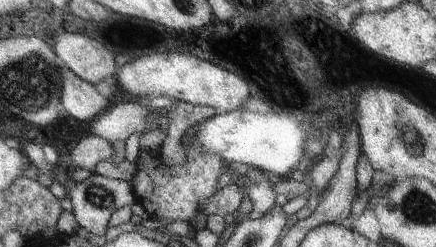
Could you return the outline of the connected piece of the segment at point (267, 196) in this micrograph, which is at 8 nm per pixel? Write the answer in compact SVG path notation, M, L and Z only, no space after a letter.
M251 169L247 173L247 177L239 179L239 183L243 185L243 191L245 191L245 185L247 185L247 197L251 199L253 203L253 209L251 213L247 215L249 221L255 221L259 217L265 215L267 209L271 209L275 205L275 197L277 193L273 191L273 183L265 177L265 173L261 173L259 169Z

